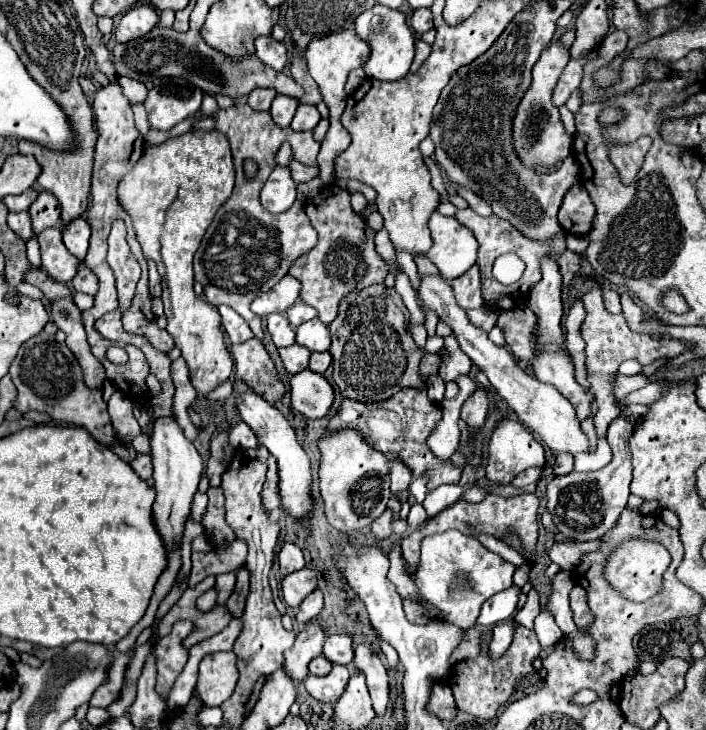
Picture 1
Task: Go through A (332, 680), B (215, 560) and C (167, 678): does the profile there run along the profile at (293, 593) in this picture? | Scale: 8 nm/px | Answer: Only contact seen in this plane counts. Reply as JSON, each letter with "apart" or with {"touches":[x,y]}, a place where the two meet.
{"A":"apart","B":"apart","C":"apart"}

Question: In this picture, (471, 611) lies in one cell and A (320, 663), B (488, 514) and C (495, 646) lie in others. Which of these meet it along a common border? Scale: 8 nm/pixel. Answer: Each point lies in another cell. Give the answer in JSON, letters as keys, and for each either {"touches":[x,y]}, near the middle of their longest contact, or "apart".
{"A":"apart","B":{"touches":[438,533]},"C":"apart"}

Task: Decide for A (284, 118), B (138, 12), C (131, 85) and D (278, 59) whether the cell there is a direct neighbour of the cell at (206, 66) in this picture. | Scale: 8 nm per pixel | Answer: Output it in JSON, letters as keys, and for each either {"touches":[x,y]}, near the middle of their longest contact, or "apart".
{"A":{"touches":[288,96]},"B":{"touches":[139,36]},"C":{"touches":[131,78]},"D":{"touches":[266,63]}}

